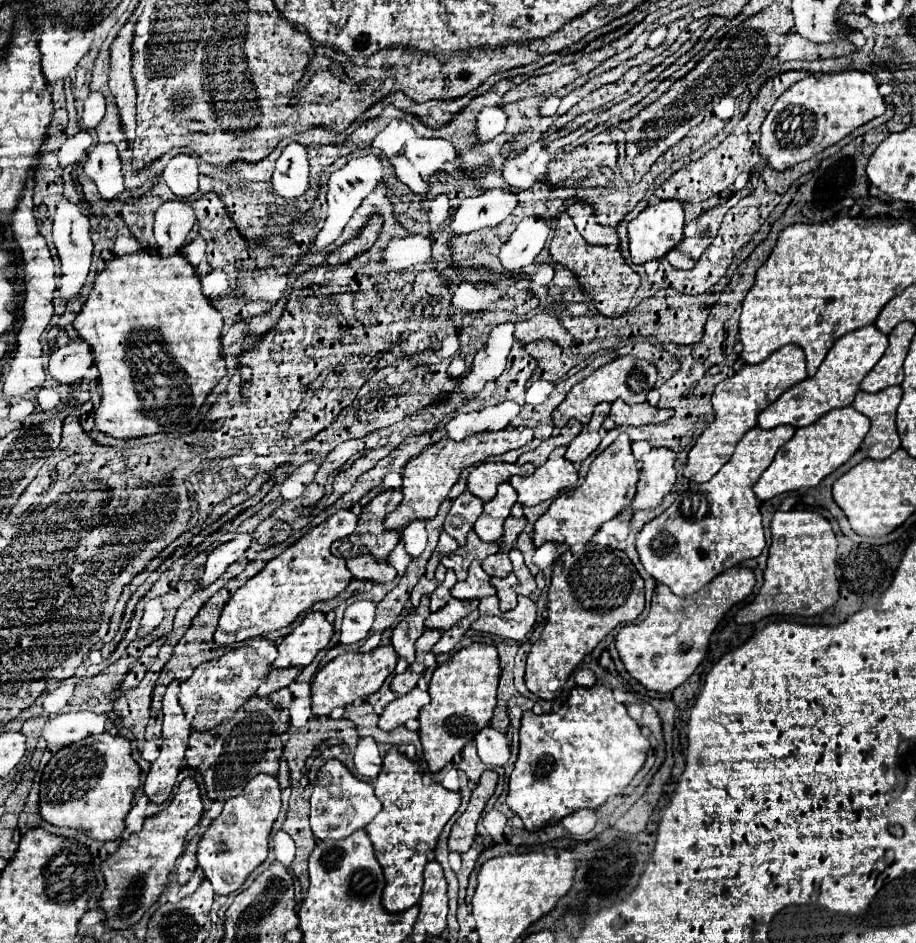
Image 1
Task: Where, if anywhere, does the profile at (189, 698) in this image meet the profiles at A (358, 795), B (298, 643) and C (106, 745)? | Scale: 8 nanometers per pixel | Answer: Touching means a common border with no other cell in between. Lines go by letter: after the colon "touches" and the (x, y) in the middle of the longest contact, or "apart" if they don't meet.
A: apart
B: touches (276, 656)
C: apart

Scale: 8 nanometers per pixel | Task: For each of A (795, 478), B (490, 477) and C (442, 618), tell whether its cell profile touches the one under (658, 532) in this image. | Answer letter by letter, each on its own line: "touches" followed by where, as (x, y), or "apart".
A: touches (769, 465)
B: apart
C: apart

